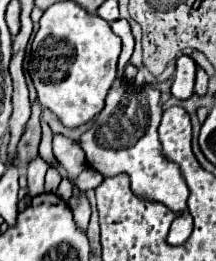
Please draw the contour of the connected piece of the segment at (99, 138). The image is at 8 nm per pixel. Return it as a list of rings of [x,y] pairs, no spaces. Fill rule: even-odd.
[[[124,19],[114,21],[110,27],[122,39],[122,53],[118,59],[118,77],[106,97],[106,107],[102,109],[100,115],[94,117],[92,127],[80,137],[80,147],[86,153],[86,163],[94,167],[102,177],[126,173],[130,177],[130,187],[136,197],[152,201],[152,203],[162,203],[172,213],[176,213],[176,219],[172,221],[166,243],[182,245],[190,237],[190,231],[192,231],[192,217],[186,211],[188,185],[180,173],[180,167],[174,161],[166,159],[162,153],[162,145],[158,139],[158,125],[162,119],[160,91],[130,91],[128,89],[128,83],[122,79],[122,75],[124,75],[124,65],[132,57],[134,37],[132,37],[128,21]]]

